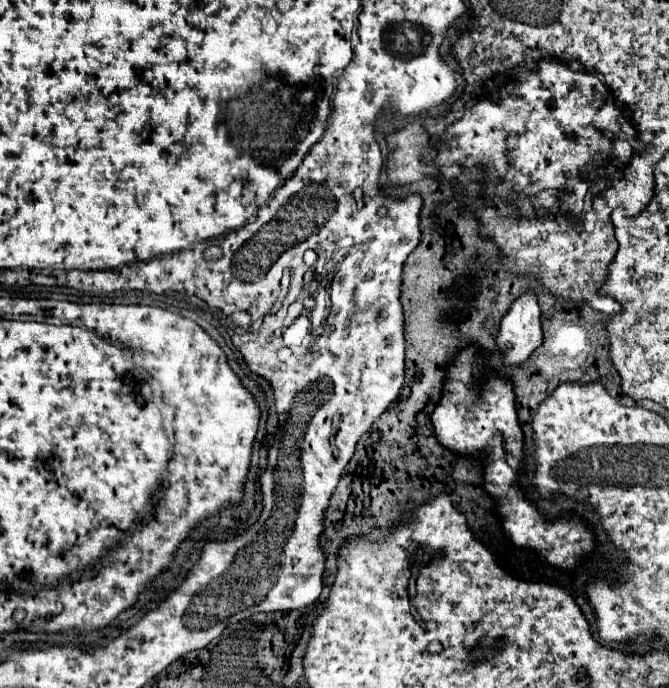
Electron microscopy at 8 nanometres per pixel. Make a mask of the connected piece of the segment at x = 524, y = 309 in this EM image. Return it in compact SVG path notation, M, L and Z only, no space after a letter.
M525 290L503 316L497 346L505 354L505 364L521 364L541 346L541 308L533 290Z

